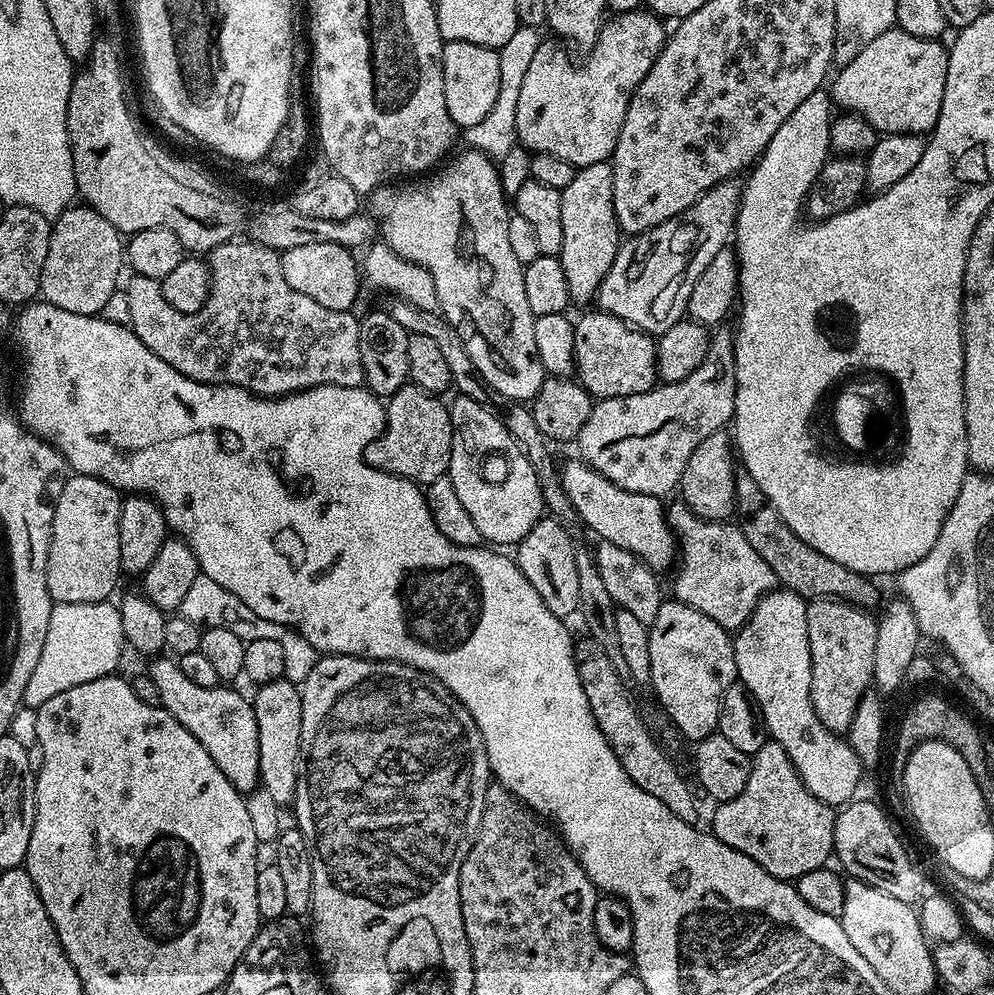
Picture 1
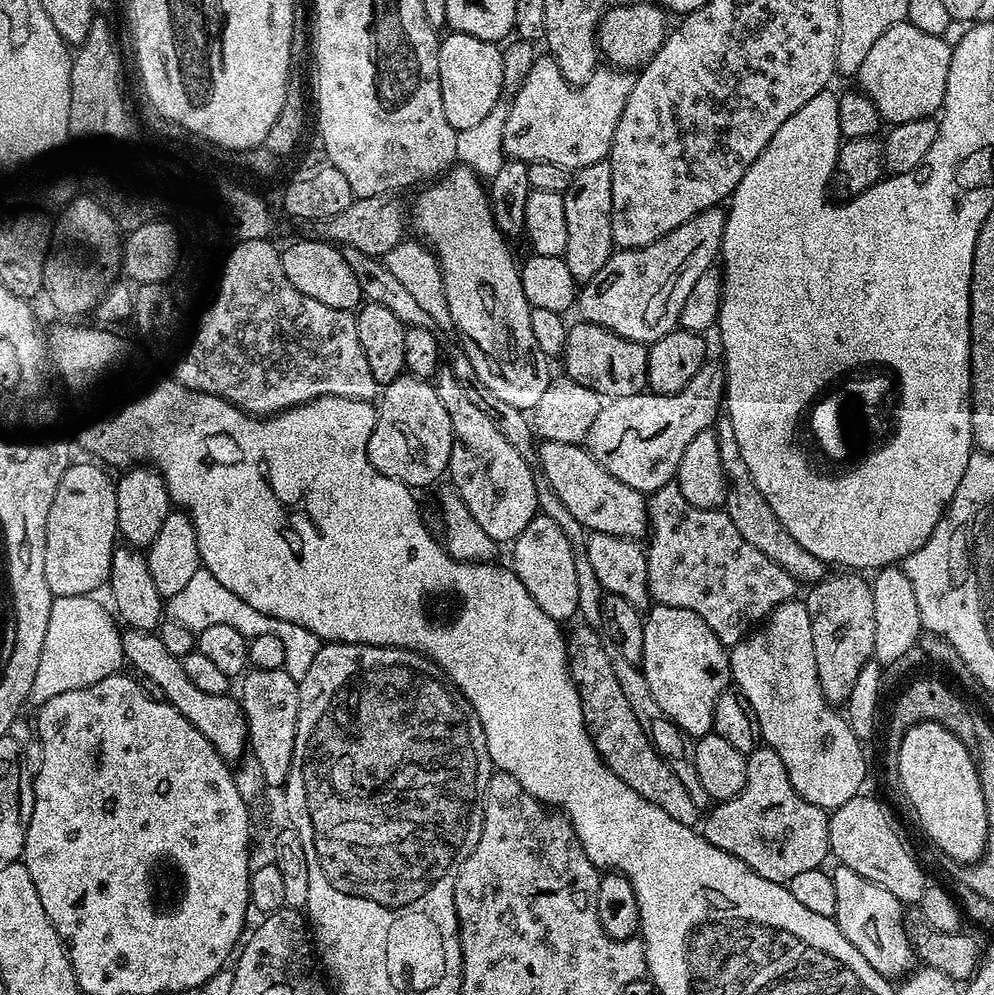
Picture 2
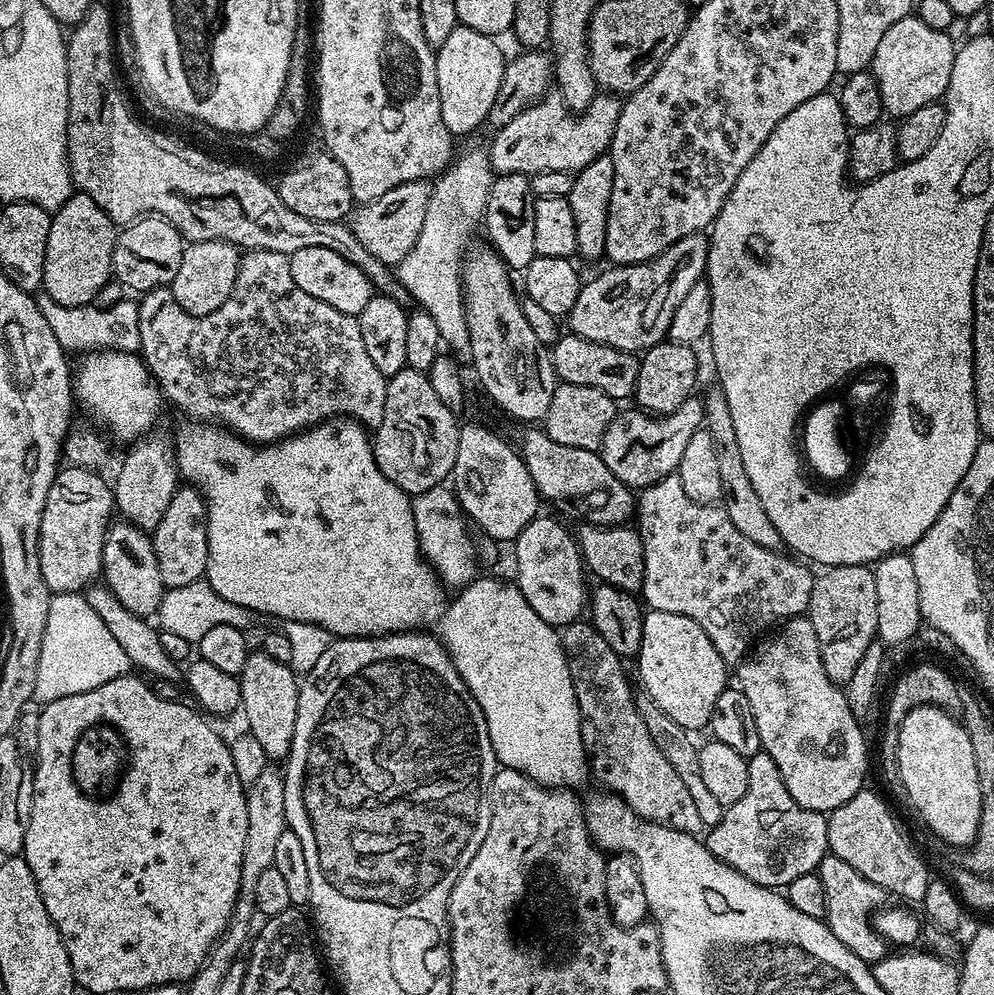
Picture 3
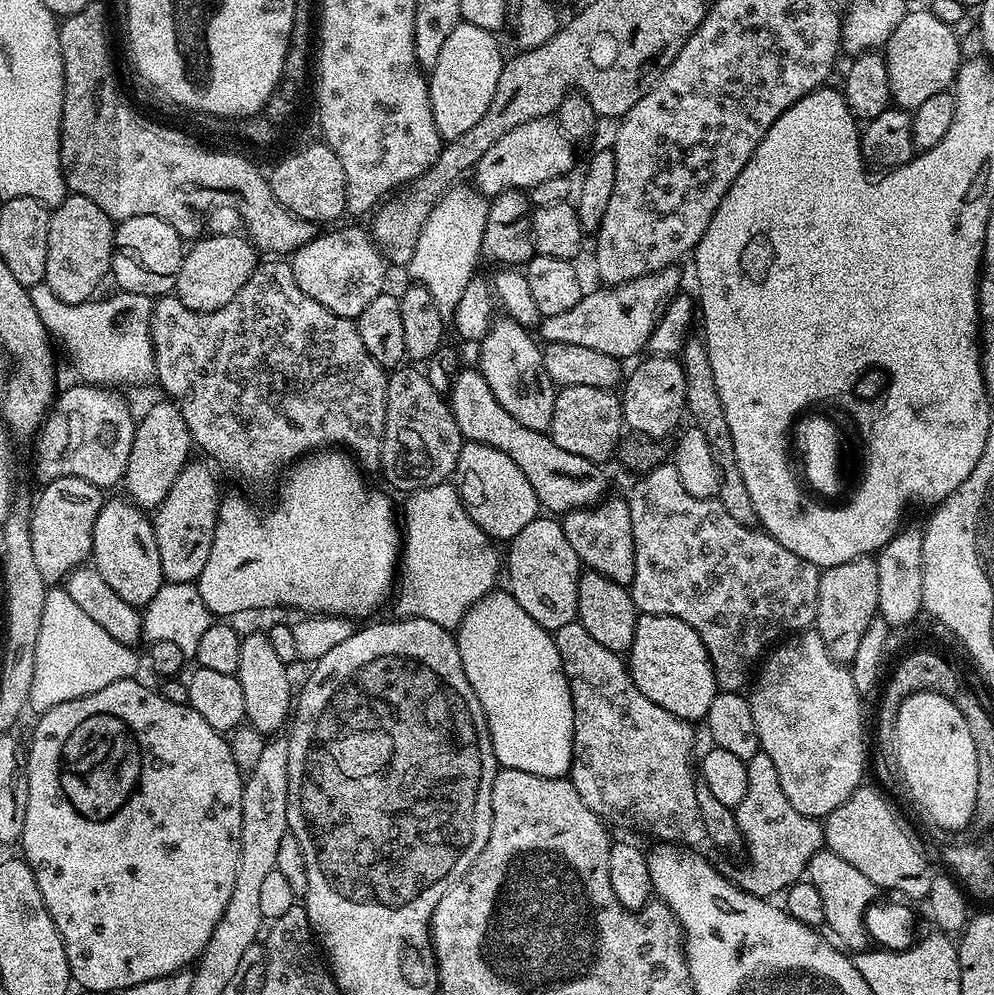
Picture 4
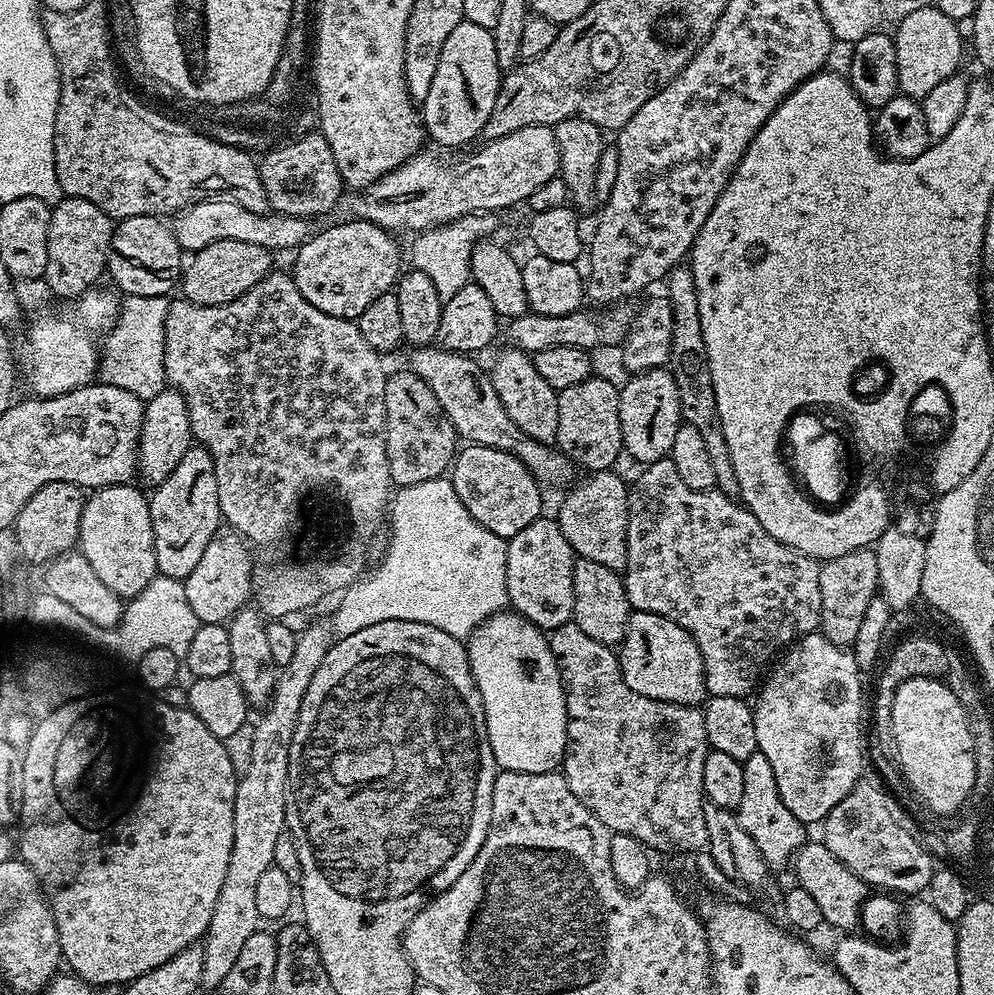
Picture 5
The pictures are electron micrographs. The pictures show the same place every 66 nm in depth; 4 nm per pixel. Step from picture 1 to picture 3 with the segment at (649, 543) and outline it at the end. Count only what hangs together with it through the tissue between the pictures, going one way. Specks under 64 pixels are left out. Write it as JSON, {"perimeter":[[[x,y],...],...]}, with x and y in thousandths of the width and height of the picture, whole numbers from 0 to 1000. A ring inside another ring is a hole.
{"perimeter":[[[543,428],[528,430],[531,431],[523,438],[521,453],[527,461],[529,472],[533,472],[533,480],[539,493],[550,506],[552,503],[563,511],[571,510],[577,518],[588,522],[589,528],[628,529],[637,522],[637,491],[618,480],[618,476],[614,476],[603,453],[581,452],[581,448],[565,448],[565,444],[557,444]]]}

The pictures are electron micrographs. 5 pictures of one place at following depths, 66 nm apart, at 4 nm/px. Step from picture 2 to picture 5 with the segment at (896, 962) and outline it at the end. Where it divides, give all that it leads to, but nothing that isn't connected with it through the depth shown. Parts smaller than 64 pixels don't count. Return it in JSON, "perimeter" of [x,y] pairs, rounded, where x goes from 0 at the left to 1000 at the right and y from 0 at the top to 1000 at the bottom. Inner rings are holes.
{"perimeter":[[[828,846],[809,847],[799,861],[800,872],[800,887],[807,894],[811,894],[811,898],[816,898],[819,907],[823,907],[823,912],[827,914],[829,929],[832,932],[857,935],[864,930],[865,913],[875,899],[874,889],[870,888],[867,882],[863,882],[863,878],[856,876],[847,866],[843,866],[843,862],[835,858],[835,854]]]}

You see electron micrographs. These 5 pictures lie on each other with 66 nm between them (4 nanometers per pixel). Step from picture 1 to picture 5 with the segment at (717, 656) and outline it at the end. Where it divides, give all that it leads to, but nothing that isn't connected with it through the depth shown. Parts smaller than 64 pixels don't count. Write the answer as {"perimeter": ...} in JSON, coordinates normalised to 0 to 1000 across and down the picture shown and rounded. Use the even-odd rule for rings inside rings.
{"perimeter":[[[637,614],[632,622],[632,632],[628,643],[622,649],[626,681],[634,693],[642,697],[650,697],[650,702],[658,702],[675,708],[704,710],[709,707],[712,690],[708,684],[708,662],[702,653],[702,645],[682,625],[674,625],[674,621],[666,621],[662,617]]]}

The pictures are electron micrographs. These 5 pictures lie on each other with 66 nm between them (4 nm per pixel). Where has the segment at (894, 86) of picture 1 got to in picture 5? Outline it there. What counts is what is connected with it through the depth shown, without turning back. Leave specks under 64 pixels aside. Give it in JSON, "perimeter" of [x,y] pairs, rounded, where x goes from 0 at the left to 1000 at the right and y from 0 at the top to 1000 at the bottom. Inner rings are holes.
{"perimeter":[[[928,6],[903,21],[902,32],[899,32],[901,53],[903,54],[903,82],[905,92],[918,96],[921,101],[929,101],[944,82],[963,75],[966,55],[970,52],[970,44],[966,41],[967,25],[960,23],[952,14],[948,14],[940,6]]]}

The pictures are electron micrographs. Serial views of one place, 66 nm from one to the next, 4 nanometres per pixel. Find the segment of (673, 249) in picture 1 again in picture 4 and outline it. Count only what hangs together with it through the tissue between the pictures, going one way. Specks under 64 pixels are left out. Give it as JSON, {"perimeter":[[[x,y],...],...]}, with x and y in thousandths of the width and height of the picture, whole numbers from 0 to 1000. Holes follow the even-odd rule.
{"perimeter":[[[673,267],[629,285],[600,287],[597,293],[589,292],[573,312],[544,321],[541,327],[542,341],[547,346],[569,344],[572,348],[590,348],[605,356],[614,356],[625,364],[631,363],[631,358],[643,359],[649,353],[654,336],[673,302],[685,292],[682,270]]]}

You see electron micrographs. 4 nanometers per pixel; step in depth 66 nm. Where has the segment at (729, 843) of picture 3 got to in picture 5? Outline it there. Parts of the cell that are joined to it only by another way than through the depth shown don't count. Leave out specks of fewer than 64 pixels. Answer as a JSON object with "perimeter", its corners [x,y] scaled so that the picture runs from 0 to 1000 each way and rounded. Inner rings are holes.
{"perimeter":[[[765,756],[755,758],[755,762],[746,765],[746,806],[739,813],[740,821],[744,824],[746,834],[759,842],[763,854],[767,854],[767,862],[771,862],[774,873],[789,872],[798,867],[805,851],[811,847],[811,830],[799,818],[791,806],[783,798],[783,786],[779,786],[779,774],[775,774],[775,765]]]}

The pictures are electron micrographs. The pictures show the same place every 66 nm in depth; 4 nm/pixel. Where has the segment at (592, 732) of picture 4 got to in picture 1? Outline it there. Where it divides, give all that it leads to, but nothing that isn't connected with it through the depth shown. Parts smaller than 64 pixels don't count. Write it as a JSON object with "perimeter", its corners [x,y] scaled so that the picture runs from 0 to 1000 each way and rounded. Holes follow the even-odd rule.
{"perimeter":[[[591,641],[578,644],[575,656],[581,673],[581,685],[586,685],[586,693],[590,697],[590,706],[594,706],[594,714],[598,718],[598,726],[602,726],[602,734],[610,742],[614,754],[626,766],[626,774],[634,778],[634,782],[650,798],[658,798],[674,818],[696,826],[700,820],[700,804],[696,801],[696,792],[684,781],[682,773],[676,769],[677,761],[657,742],[653,729],[648,728],[636,699],[632,696],[633,688],[614,669],[614,661],[610,661],[610,653],[602,649],[602,645]]]}

